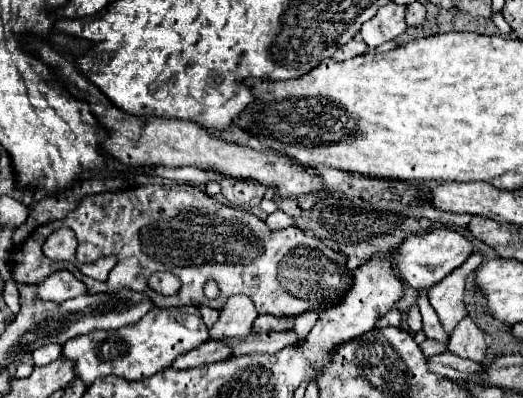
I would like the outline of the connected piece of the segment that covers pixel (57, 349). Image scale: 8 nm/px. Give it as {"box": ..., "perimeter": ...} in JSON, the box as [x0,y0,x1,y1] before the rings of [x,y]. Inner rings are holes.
{"box":[33,345,63,365],"perimeter":[[[45,345],[37,351],[33,351],[35,365],[47,365],[47,363],[53,363],[55,359],[59,359],[61,357],[61,347],[63,345]]]}

